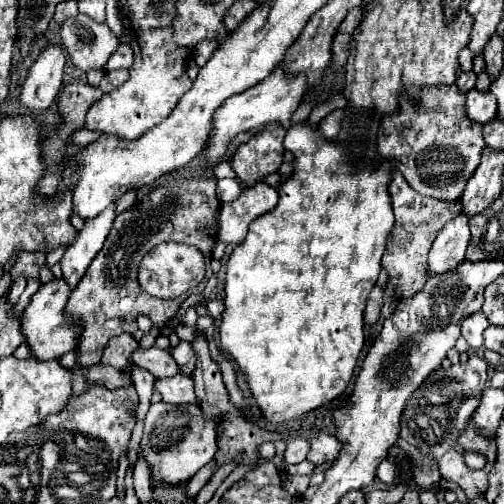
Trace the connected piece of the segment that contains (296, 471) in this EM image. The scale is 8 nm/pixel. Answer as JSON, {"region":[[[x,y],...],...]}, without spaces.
{"region":[[[302,461],[302,463],[290,465],[290,467],[286,467],[286,469],[288,469],[290,475],[312,475],[314,469],[316,469],[316,465],[312,465],[310,461]]]}

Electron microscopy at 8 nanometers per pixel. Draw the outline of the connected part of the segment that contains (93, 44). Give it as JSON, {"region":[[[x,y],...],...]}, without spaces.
{"region":[[[86,15],[64,21],[62,45],[68,51],[72,63],[84,73],[90,69],[104,69],[112,53],[118,49],[112,29],[106,23],[92,21]]]}

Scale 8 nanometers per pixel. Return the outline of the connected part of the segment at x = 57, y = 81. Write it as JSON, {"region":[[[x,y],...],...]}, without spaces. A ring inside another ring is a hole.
{"region":[[[50,45],[32,65],[26,83],[22,85],[22,103],[30,109],[44,111],[56,99],[66,65],[66,51],[60,45]]]}

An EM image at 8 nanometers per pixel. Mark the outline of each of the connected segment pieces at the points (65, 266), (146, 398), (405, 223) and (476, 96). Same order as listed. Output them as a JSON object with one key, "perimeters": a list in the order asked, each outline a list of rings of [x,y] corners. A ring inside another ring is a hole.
{"perimeters":[[[[116,203],[110,205],[110,209],[104,209],[98,217],[92,217],[90,221],[84,221],[84,227],[76,231],[74,241],[68,245],[64,257],[62,257],[62,273],[70,287],[76,287],[82,275],[86,273],[88,265],[96,257],[96,253],[102,249],[106,235],[112,229],[112,223],[116,219]]],[[[130,361],[130,367],[128,367],[128,373],[134,381],[134,387],[138,391],[138,397],[140,397],[140,403],[138,403],[138,409],[136,409],[136,417],[138,417],[138,425],[134,427],[132,433],[136,433],[136,443],[140,443],[142,439],[142,431],[144,431],[144,417],[148,413],[148,407],[150,407],[150,395],[152,395],[152,389],[154,389],[154,377],[150,373],[146,373],[146,369],[140,369],[134,365],[134,361]]],[[[394,171],[394,177],[390,181],[390,195],[392,195],[392,203],[394,203],[394,215],[396,215],[396,223],[390,233],[390,243],[396,241],[396,245],[386,245],[386,253],[382,257],[382,267],[388,273],[386,289],[394,291],[394,295],[398,299],[408,299],[424,287],[424,283],[428,279],[428,271],[426,271],[428,251],[430,251],[436,235],[440,233],[440,229],[450,219],[454,219],[462,213],[462,205],[460,205],[460,201],[438,201],[432,197],[426,199],[424,195],[418,195],[414,189],[410,189],[406,179],[398,171]]],[[[470,89],[466,93],[466,111],[468,111],[468,117],[472,121],[478,121],[478,123],[484,125],[484,123],[492,121],[498,113],[496,97],[490,91]]]]}

